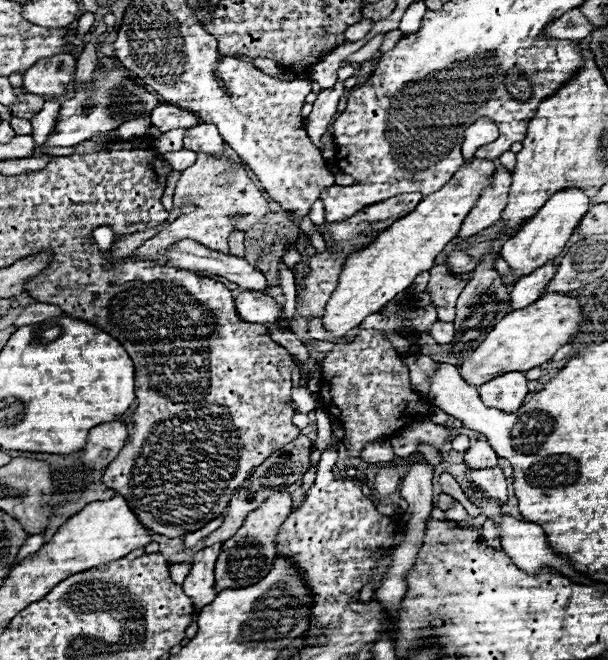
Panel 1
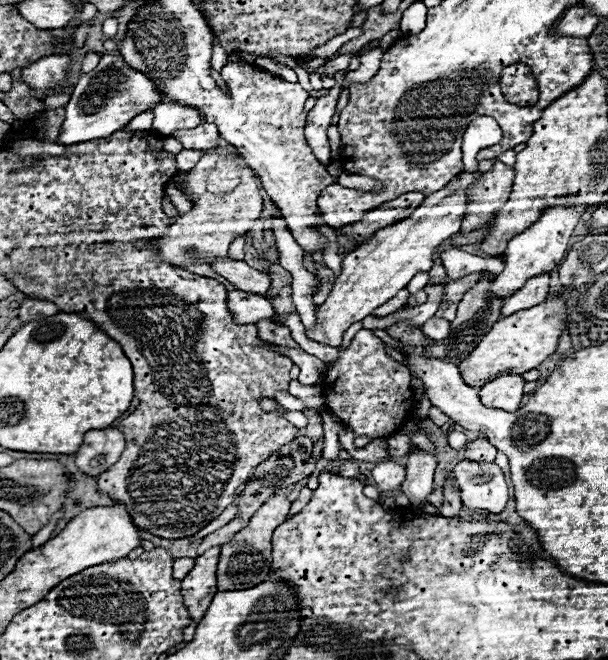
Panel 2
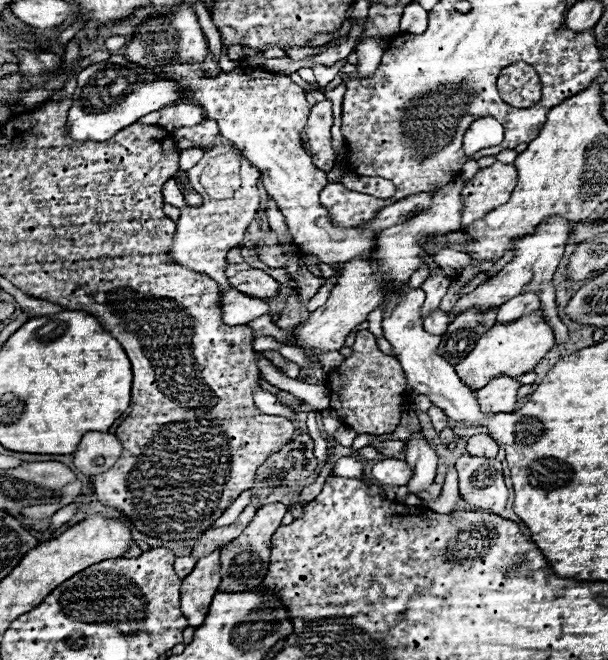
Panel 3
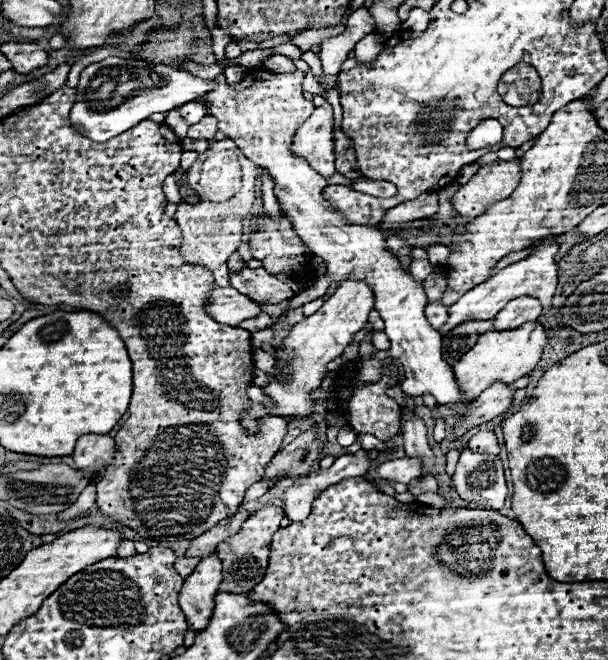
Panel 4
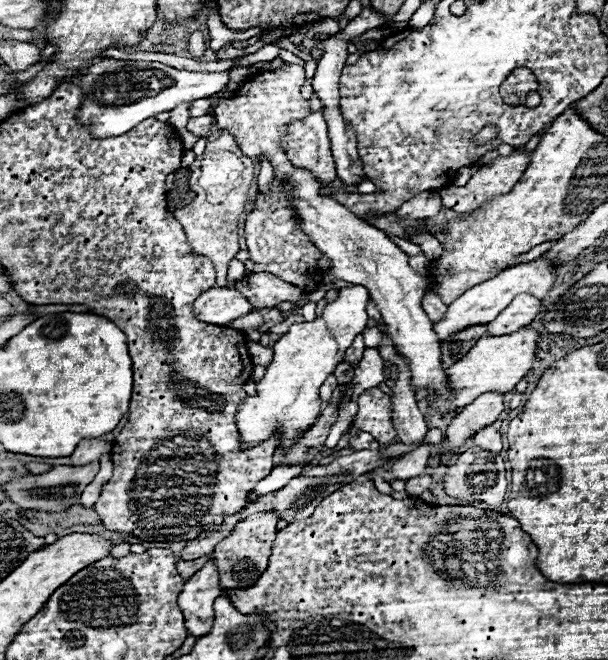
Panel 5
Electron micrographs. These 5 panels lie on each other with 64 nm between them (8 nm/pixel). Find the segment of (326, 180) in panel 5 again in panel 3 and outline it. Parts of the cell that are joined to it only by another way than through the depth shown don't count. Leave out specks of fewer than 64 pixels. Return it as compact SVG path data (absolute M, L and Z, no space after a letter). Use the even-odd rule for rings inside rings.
M324 100L312 108L310 118L300 132L302 148L314 158L312 160L314 166L320 168L322 172L330 172L334 166L330 128L332 128L332 102Z

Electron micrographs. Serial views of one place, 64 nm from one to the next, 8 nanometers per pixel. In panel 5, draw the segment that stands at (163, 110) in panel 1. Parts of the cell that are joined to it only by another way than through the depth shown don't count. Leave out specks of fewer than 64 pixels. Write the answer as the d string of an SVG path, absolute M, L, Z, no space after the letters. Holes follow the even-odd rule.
M204 98L204 100L196 100L196 102L192 102L192 106L190 106L190 116L204 116L208 110L212 108L212 100L210 98Z

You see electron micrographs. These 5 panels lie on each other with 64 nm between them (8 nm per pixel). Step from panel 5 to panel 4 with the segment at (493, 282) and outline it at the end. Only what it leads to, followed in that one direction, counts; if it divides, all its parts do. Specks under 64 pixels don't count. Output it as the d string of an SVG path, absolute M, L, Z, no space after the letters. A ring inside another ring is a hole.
M556 236L552 238L544 238L540 240L540 244L536 244L536 252L516 264L510 264L506 268L502 268L496 276L488 278L486 282L474 286L472 290L468 290L458 302L454 302L450 308L448 308L448 320L440 326L440 334L448 334L450 330L454 330L458 324L462 322L468 322L468 320L492 320L512 298L518 298L518 296L534 296L538 298L542 303L543 310L542 315L546 318L550 328L552 330L560 330L558 326L558 320L554 308L552 308L552 296L556 292L556 260L554 256L558 254L558 244L554 244Z

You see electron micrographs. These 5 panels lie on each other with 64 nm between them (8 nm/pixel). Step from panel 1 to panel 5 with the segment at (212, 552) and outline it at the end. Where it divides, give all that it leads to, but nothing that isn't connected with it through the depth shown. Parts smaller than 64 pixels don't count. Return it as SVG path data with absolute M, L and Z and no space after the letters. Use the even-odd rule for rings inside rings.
M210 560L184 584L184 590L178 596L178 606L182 608L186 630L194 638L206 636L212 630L214 600L222 596L218 580L218 572Z

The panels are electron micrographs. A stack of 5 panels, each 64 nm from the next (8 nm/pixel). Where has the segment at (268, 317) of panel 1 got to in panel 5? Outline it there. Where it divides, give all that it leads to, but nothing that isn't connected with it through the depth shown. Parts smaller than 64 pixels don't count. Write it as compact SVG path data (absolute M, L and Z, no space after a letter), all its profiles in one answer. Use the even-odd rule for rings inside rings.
M212 288L194 302L194 314L200 322L228 324L234 318L252 312L250 302L234 288Z

